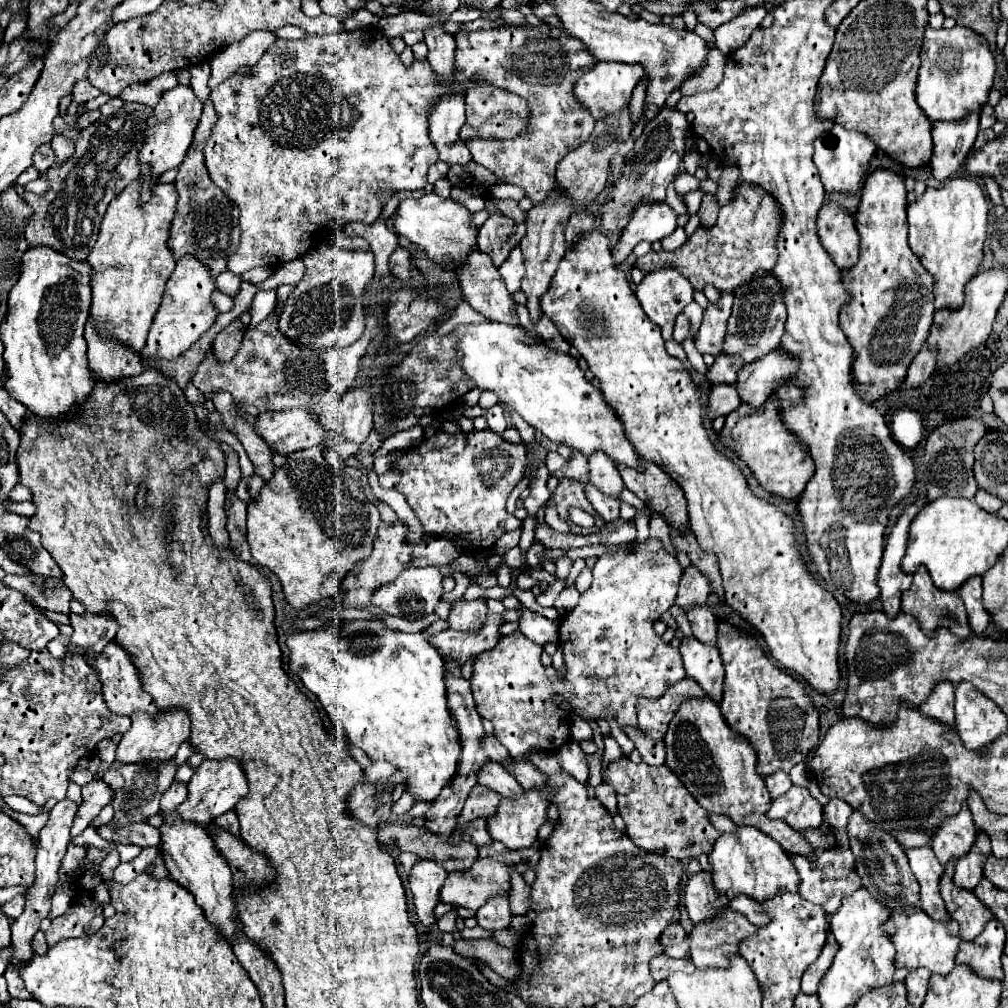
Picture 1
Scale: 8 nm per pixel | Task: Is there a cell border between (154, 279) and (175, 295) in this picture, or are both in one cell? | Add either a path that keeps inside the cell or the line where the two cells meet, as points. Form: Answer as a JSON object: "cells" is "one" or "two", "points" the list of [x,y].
{"cells":"two","points":[[140,354],[146,343],[149,329],[153,324],[155,313],[159,310],[168,280],[171,278],[173,271],[175,271],[176,260]]}

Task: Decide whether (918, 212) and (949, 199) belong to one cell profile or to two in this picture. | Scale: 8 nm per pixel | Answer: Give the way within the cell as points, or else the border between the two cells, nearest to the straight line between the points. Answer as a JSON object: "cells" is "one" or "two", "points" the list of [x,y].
{"cells":"one","points":[[935,211]]}

